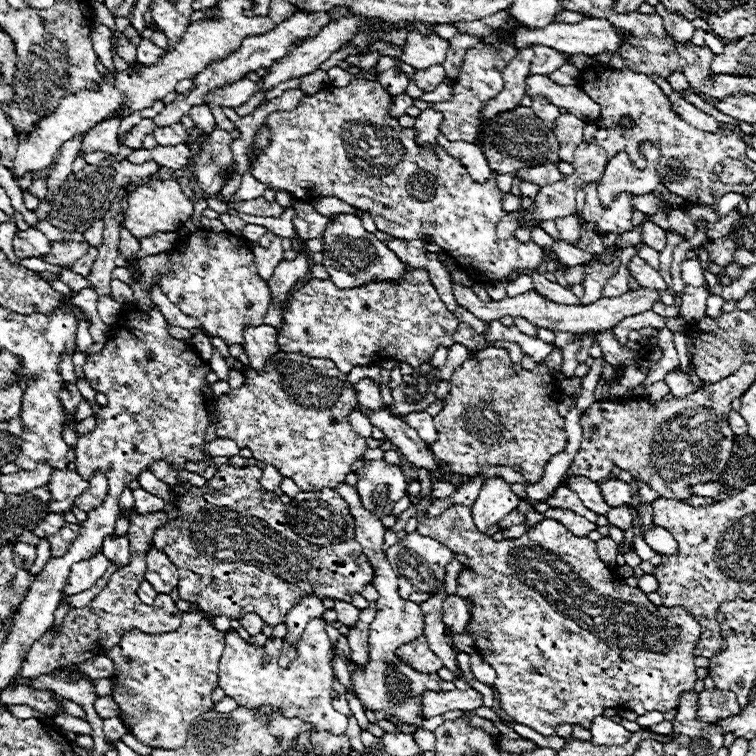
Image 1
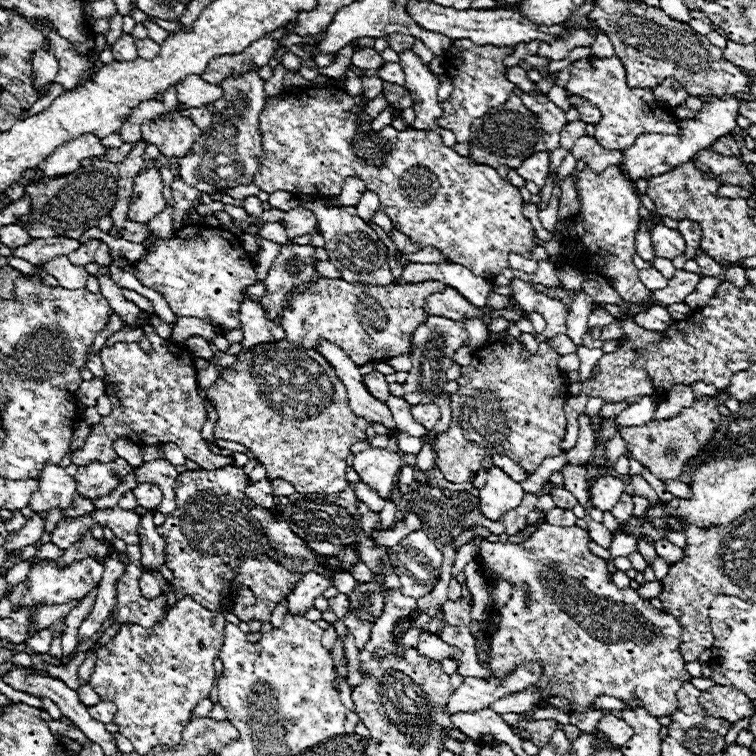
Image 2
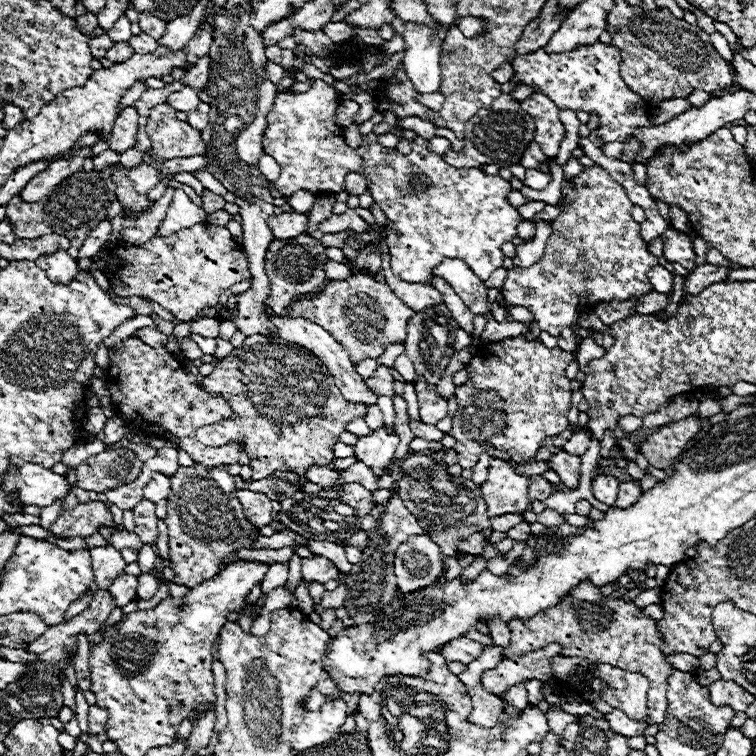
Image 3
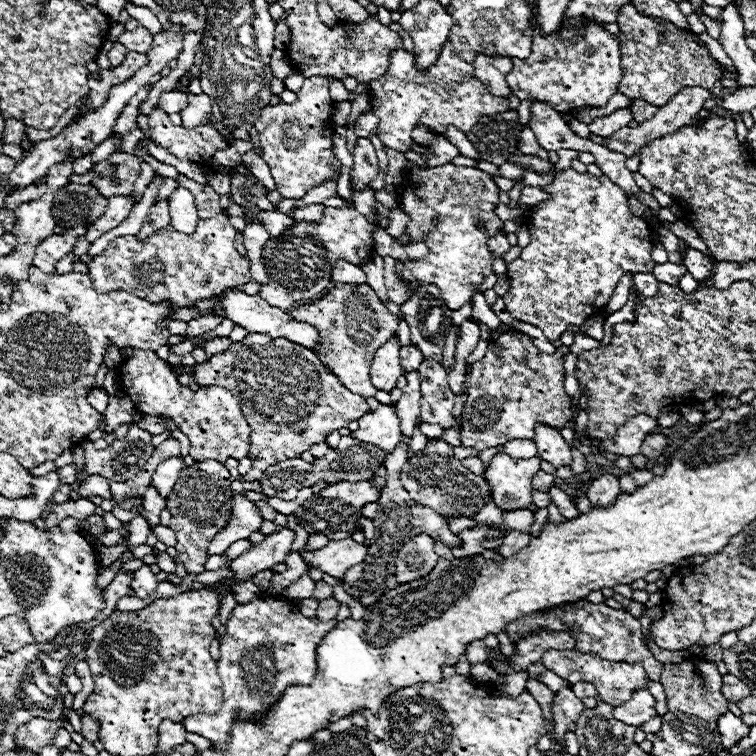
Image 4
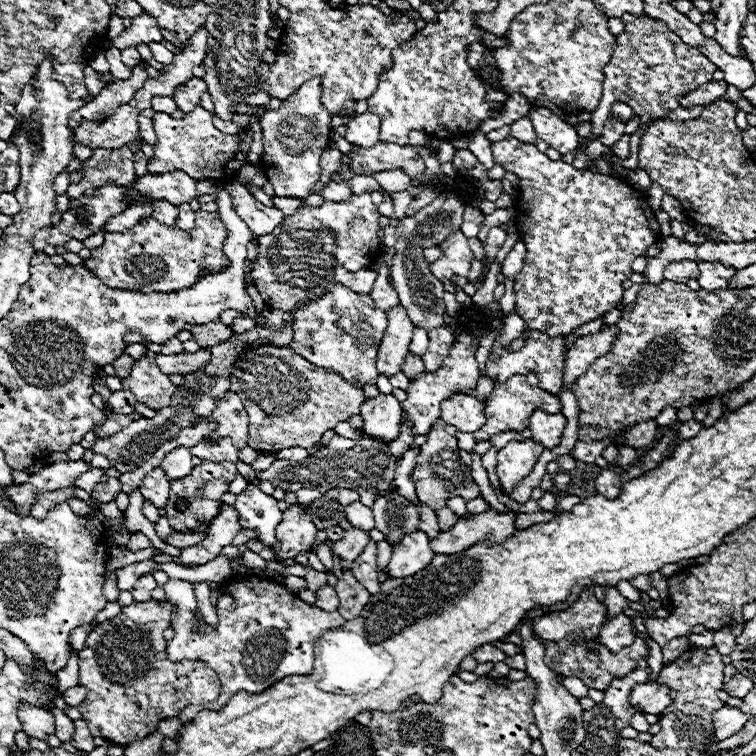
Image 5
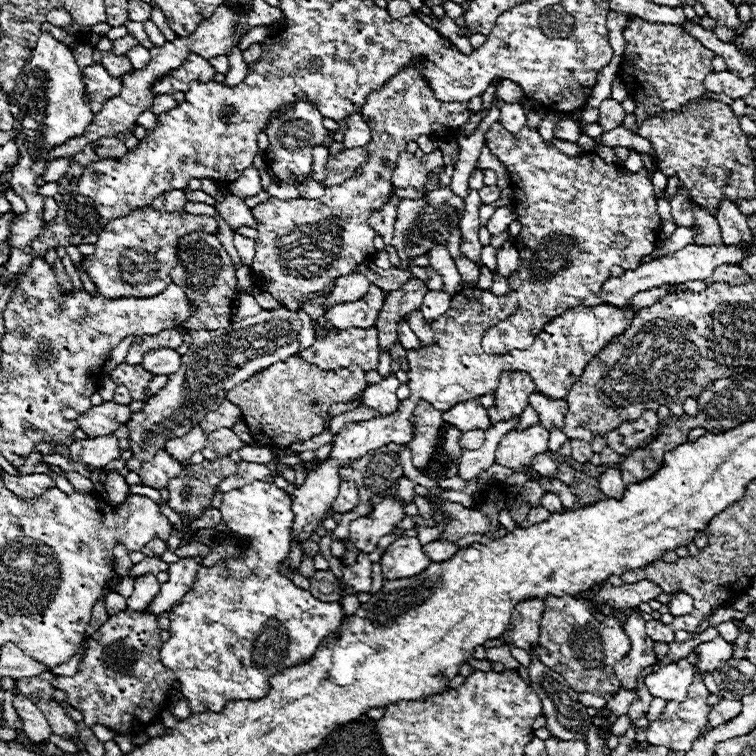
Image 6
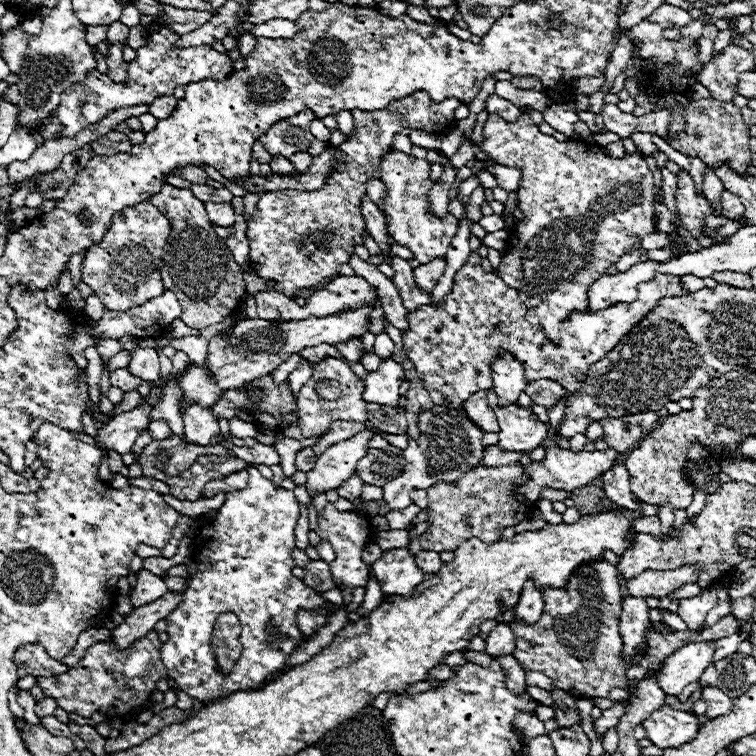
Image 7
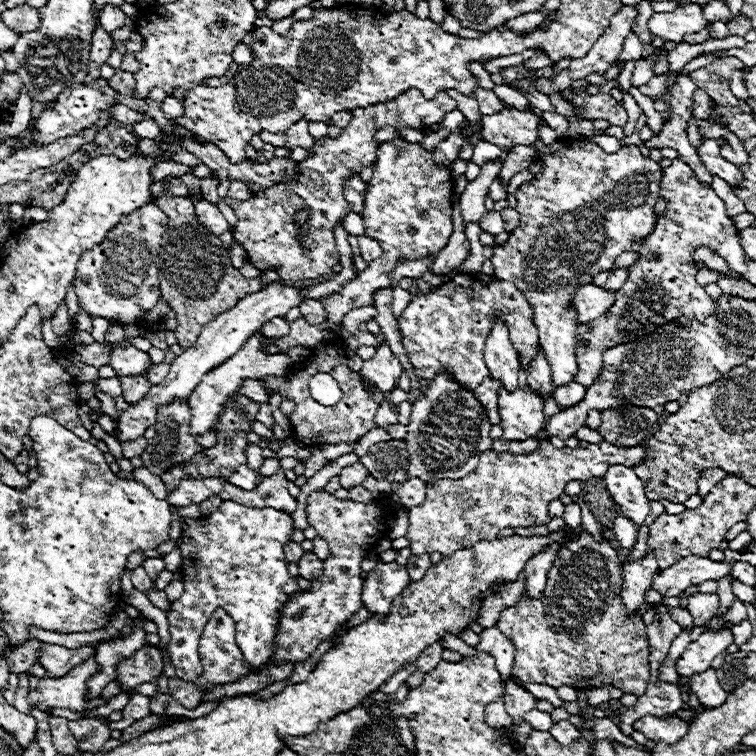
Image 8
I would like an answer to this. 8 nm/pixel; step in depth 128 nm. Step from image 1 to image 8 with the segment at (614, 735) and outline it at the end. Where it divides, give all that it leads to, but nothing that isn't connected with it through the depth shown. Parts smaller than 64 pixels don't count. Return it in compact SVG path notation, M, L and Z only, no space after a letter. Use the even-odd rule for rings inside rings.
M730 628L708 630L698 640L694 640L686 652L676 660L676 672L682 678L690 678L696 672L704 672L710 668L710 662L722 654L734 642Z

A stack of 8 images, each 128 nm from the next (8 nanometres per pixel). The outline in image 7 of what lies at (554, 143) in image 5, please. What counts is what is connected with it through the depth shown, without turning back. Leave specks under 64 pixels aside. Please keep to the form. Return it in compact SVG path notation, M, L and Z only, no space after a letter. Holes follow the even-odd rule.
M552 104L544 112L544 122L548 122L554 130L574 136L574 124L580 120L570 104Z

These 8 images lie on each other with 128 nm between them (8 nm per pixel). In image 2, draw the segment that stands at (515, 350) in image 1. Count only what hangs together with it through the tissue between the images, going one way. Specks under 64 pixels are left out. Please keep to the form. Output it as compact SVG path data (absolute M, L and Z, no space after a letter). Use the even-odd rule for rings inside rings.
M428 316L420 328L416 328L416 334L412 334L412 370L408 372L408 380L404 386L404 400L410 406L416 404L428 404L432 402L446 384L446 370L452 364L454 352L460 346L466 346L468 334L460 320L448 320L444 316Z

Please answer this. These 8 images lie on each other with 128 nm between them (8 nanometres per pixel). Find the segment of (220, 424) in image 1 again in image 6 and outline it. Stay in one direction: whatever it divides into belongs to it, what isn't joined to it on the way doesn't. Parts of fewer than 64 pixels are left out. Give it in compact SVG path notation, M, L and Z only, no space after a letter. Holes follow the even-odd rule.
M170 348L148 350L143 354L142 364L148 372L156 372L156 376L170 376L180 368L180 354ZM290 356L286 362L276 362L266 370L256 372L252 380L232 388L228 398L240 406L242 420L248 424L254 440L262 446L288 448L294 440L310 440L328 430L328 424L324 426L324 416L330 406L336 402L348 402L356 394L362 396L364 388L366 380L362 368L320 370L298 356ZM314 400L318 400L318 408L312 408Z

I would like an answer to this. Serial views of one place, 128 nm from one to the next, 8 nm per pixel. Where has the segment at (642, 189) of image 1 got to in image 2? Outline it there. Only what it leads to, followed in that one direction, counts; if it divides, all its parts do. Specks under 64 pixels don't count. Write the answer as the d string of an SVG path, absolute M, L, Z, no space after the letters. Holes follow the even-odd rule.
M726 98L716 102L704 102L702 110L696 114L694 120L678 120L680 134L668 136L668 134L644 134L638 136L636 142L624 150L624 162L620 168L632 176L632 180L638 178L652 178L660 176L664 172L670 172L674 166L688 162L696 152L708 148L714 140L718 140L724 134L730 134L736 128L736 116L738 116L740 98Z

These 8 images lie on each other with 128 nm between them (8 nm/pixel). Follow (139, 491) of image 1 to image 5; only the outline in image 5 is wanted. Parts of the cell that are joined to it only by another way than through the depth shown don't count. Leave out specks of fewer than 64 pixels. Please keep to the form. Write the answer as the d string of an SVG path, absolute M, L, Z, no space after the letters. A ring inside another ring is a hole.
M184 446L174 448L162 460L162 468L164 468L164 472L168 472L168 480L188 476L188 472L192 470L192 452L190 452L190 448L184 448Z

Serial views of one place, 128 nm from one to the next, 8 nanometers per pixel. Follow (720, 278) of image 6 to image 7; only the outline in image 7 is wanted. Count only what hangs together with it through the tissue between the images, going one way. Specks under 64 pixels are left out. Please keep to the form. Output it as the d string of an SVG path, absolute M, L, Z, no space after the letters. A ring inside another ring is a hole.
M716 272L716 274L712 274L712 280L716 280L718 284L734 286L734 288L754 288L750 276L740 274L740 272Z

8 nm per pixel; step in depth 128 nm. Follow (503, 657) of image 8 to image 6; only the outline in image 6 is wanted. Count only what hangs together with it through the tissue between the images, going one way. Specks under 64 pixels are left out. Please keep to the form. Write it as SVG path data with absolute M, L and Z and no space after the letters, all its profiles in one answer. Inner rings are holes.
M530 598L526 602L520 602L512 614L512 628L500 636L506 646L518 646L528 650L532 644L538 642L540 636L540 620L544 612L544 602L538 598Z

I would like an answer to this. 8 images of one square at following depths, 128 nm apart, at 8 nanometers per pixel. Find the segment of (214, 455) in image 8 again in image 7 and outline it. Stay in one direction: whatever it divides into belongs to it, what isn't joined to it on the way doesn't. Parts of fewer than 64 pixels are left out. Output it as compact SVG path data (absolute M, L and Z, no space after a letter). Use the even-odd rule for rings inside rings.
M200 456L192 468L180 472L180 476L174 476L166 484L170 486L170 494L178 500L200 500L202 488L208 480L218 480L224 476L230 476L234 472L246 470L244 460L232 458L232 456Z

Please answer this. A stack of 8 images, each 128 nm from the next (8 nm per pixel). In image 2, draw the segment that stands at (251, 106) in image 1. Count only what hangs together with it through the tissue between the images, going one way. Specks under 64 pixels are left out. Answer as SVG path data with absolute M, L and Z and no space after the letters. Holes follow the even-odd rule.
M279 64L273 71L273 75L270 79L266 80L264 90L268 97L277 96L283 92L283 79L286 69L283 64Z

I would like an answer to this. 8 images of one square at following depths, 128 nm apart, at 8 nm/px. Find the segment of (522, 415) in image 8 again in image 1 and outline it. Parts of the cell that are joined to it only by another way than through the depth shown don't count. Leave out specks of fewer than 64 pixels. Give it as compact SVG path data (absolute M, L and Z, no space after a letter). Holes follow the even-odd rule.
M498 476L488 478L478 494L478 500L472 504L470 512L474 524L480 532L496 526L506 514L510 514L518 506L520 498L512 492L510 484Z

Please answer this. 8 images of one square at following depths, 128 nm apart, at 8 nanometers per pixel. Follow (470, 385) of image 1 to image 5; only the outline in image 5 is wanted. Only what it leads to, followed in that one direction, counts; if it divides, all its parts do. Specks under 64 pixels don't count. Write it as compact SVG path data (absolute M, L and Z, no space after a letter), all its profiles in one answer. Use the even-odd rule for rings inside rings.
M518 374L518 376L512 376L506 382L494 386L494 392L490 394L490 398L484 404L486 424L478 432L474 432L474 438L480 442L480 440L490 440L494 434L500 434L500 432L506 432L506 430L518 430L520 432L520 430L528 428L528 424L530 424L528 418L530 418L530 414L536 408L542 408L544 412L556 414L556 412L562 410L562 404L558 400L558 396L548 394L542 388L538 388L536 374L528 374L528 376L520 376Z

